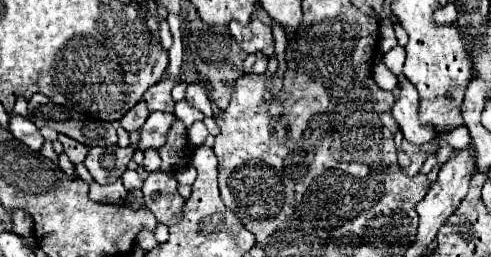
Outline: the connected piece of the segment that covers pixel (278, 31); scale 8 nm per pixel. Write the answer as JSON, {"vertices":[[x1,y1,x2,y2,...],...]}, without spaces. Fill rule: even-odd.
{"vertices":[[272,23,272,33,276,39,276,57,278,57,278,71,286,69,286,61,284,61,284,51,286,51,286,43,288,43,288,33,280,23]]}

